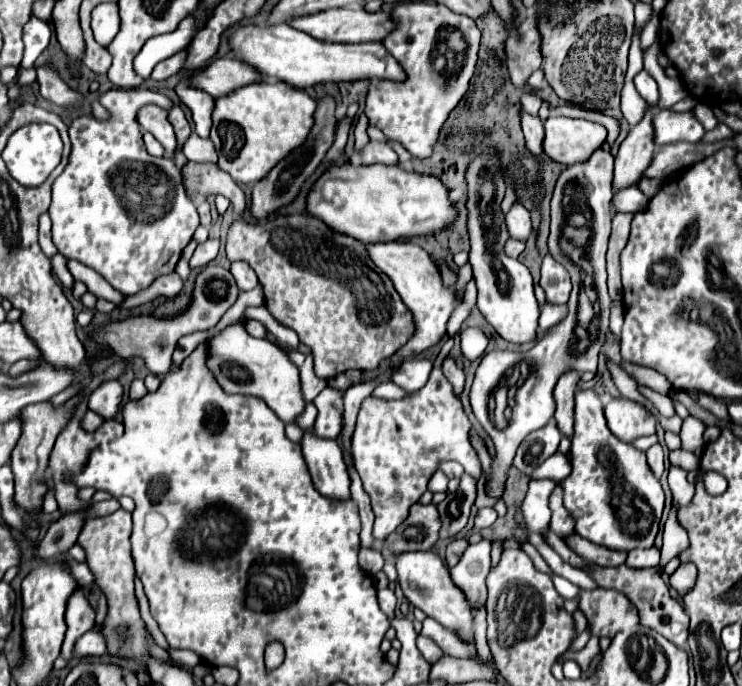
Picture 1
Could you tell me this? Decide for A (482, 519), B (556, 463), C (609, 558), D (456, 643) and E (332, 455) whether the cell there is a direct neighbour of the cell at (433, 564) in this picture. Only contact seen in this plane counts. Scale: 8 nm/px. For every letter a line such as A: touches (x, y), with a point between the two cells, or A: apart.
A: apart
B: apart
C: apart
D: touches (452, 631)
E: apart

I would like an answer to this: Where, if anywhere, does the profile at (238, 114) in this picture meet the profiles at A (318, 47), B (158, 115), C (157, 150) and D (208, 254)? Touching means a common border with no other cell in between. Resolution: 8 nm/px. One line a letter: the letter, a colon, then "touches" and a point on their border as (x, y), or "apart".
A: touches (285, 83)
B: apart
C: apart
D: apart

